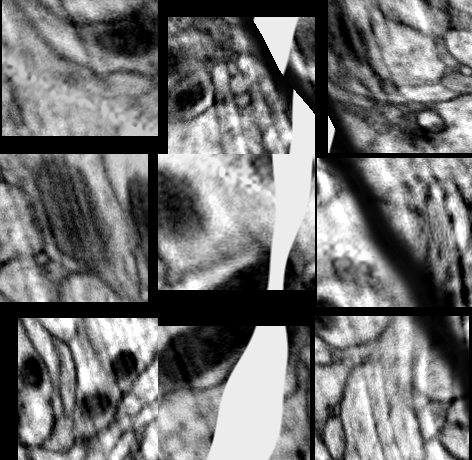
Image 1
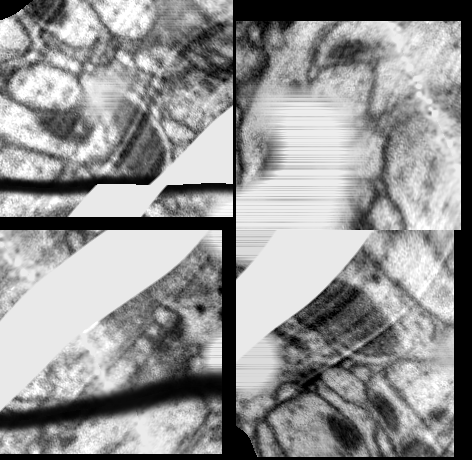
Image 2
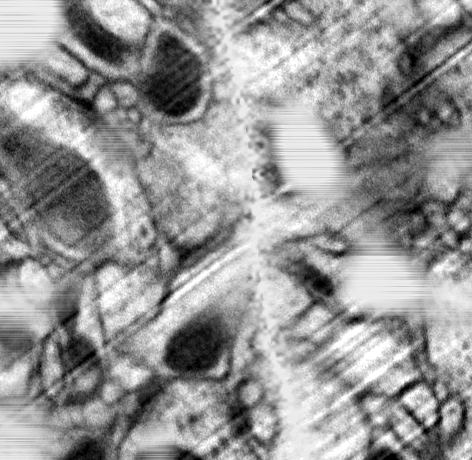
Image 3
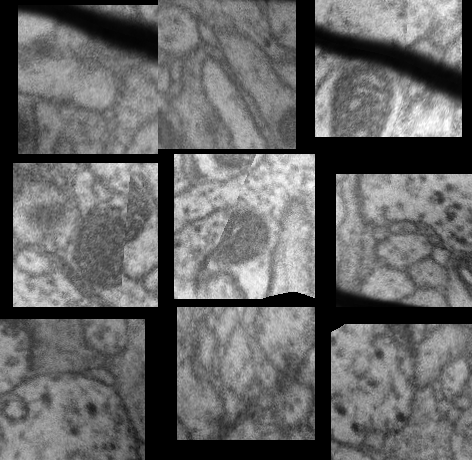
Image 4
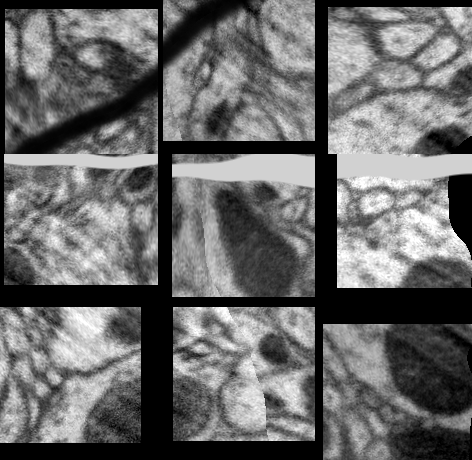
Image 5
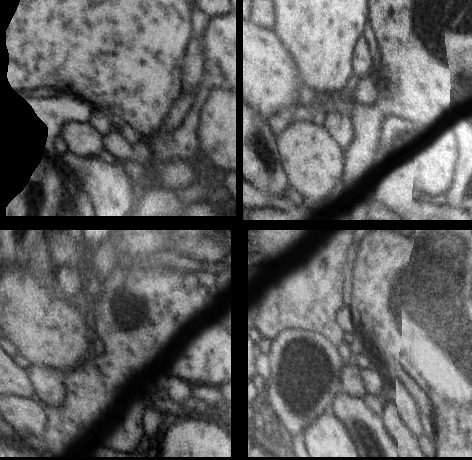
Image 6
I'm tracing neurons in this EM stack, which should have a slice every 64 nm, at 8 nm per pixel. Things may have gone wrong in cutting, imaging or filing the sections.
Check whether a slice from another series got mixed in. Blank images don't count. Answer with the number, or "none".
4

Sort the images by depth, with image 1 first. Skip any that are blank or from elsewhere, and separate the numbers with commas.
1, 5, 2, 3, 6

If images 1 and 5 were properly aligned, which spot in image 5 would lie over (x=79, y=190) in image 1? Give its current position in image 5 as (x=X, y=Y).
(x=118, y=401)

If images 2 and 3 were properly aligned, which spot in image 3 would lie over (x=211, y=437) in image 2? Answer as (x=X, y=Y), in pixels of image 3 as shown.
(x=393, y=322)

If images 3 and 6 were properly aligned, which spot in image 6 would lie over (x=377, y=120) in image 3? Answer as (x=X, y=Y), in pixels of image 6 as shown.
(x=142, y=299)

